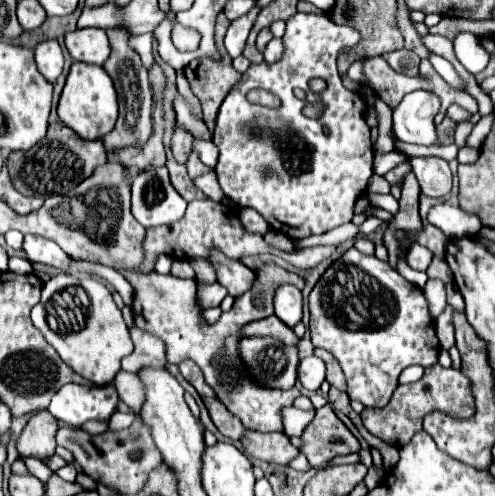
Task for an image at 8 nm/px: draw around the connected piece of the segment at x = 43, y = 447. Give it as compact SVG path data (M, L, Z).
M37 412L21 432L17 440L17 450L23 458L33 456L43 462L49 460L55 452L55 432L57 432L57 420L47 412Z

